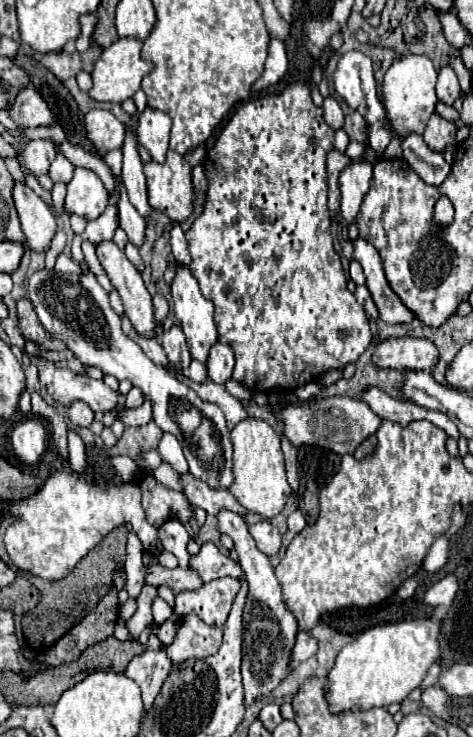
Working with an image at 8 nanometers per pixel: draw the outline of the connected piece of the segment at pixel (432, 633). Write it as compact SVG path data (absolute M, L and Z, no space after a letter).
M422 618L422 620L410 620L410 622L396 622L396 624L384 624L368 628L360 634L360 638L336 656L334 668L328 672L328 704L332 712L344 712L344 710L370 710L374 706L388 708L392 702L402 702L414 688L420 686L424 680L424 674L428 668L440 658L440 628L444 618Z

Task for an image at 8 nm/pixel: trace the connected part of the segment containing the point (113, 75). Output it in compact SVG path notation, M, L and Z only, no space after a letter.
M120 38L112 46L108 46L94 66L92 72L94 86L88 94L98 102L124 102L126 98L132 98L140 88L142 78L154 68L150 60L144 60L140 56L140 50L142 50L142 40L136 38Z

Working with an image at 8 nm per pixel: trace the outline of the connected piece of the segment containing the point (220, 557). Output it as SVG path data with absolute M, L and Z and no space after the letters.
M204 542L198 550L198 554L190 556L188 566L202 578L202 582L212 582L216 578L224 578L224 576L234 576L234 578L242 578L242 568L240 564L236 564L230 556L224 556L216 544L212 542Z

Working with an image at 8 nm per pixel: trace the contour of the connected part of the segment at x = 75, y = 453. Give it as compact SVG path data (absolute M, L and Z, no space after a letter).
M68 432L68 444L70 444L70 468L74 474L80 474L86 466L86 454L84 444L80 444L80 436L76 432Z

